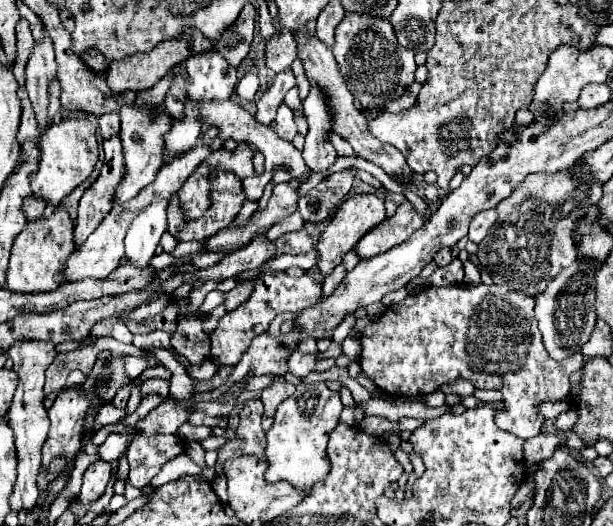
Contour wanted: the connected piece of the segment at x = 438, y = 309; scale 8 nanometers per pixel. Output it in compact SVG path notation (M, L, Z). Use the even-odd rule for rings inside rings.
M480 283L478 287L466 287L466 285L454 285L454 287L428 287L416 295L408 295L404 301L396 303L396 305L390 305L382 317L378 317L376 321L372 321L366 329L364 329L364 335L362 335L362 355L360 355L360 365L362 365L362 373L374 381L374 385L388 393L388 395L398 395L398 397L408 397L408 399L418 399L422 395L428 395L428 393L434 393L440 385L448 383L448 381L454 381L458 377L470 381L476 389L498 389L502 391L504 395L505 412L497 414L495 417L495 423L498 427L505 431L514 433L516 437L520 439L530 439L530 437L536 437L540 433L540 427L544 423L544 415L538 411L538 405L546 403L546 401L562 401L568 391L570 391L570 381L568 377L580 369L582 365L582 355L576 353L572 357L568 357L566 361L562 363L556 363L550 359L550 355L546 353L544 345L542 345L542 335L538 331L538 321L534 317L534 297L528 295L528 293L522 293L522 291L512 291L512 289L506 289L502 285L484 285Z

